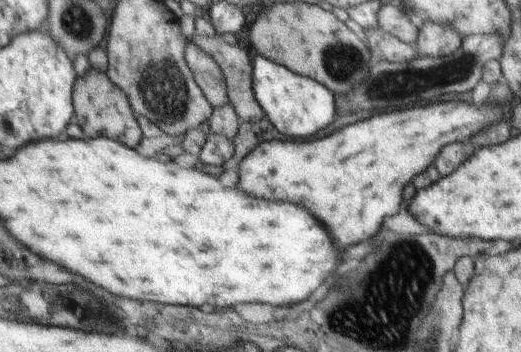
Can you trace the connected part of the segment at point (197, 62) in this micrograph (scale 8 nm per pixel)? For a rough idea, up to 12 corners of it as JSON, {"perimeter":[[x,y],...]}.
{"perimeter":[[187,42],[185,62],[212,107],[228,102],[218,63]]}

